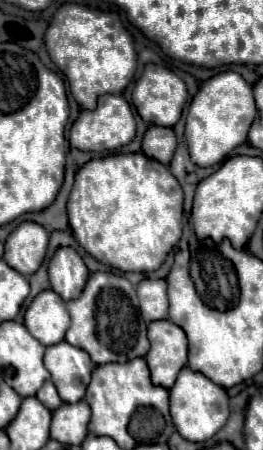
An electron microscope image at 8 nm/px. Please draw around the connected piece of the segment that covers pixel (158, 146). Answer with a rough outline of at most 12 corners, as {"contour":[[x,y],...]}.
{"contour":[[151,125],[143,153],[169,163],[177,147],[171,127]]}

